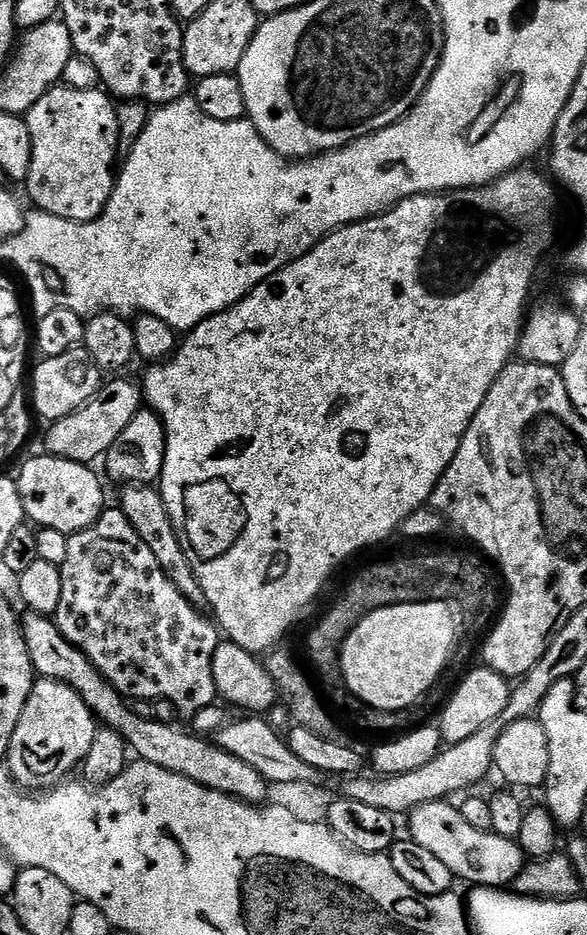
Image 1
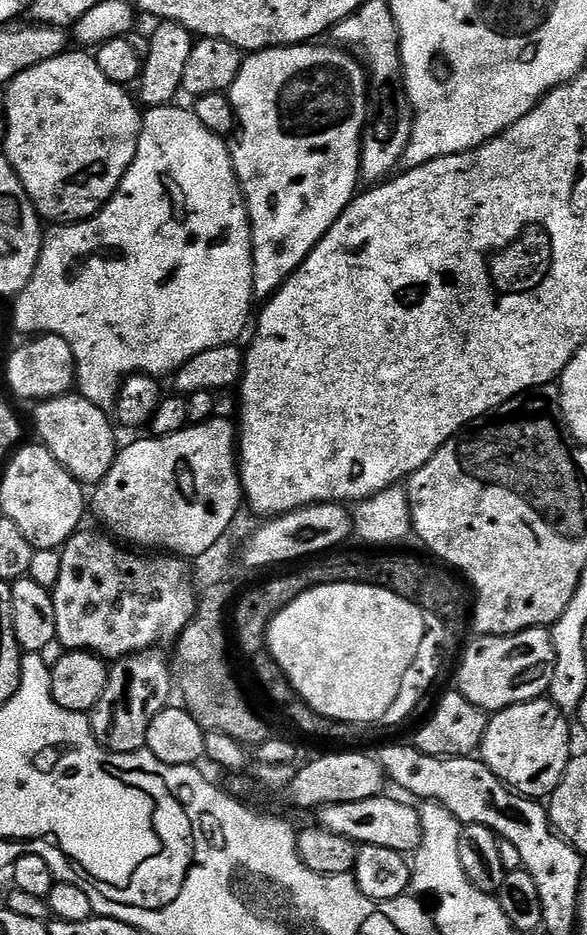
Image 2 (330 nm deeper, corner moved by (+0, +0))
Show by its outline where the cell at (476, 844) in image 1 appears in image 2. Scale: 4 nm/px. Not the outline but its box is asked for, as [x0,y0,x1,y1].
[319,794,422,854]

